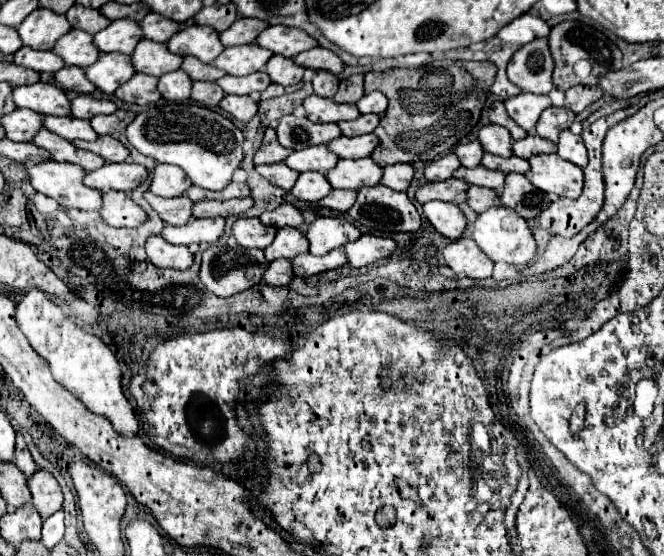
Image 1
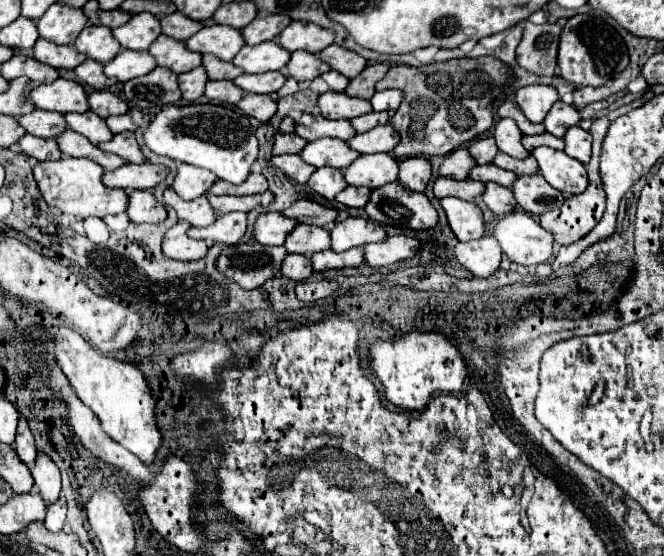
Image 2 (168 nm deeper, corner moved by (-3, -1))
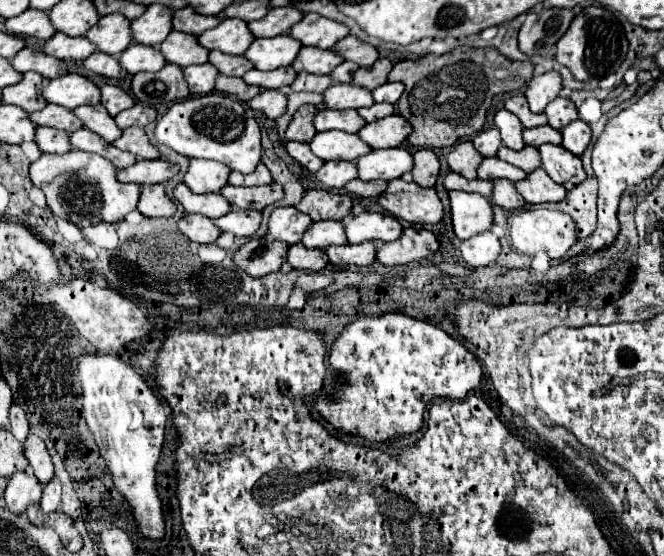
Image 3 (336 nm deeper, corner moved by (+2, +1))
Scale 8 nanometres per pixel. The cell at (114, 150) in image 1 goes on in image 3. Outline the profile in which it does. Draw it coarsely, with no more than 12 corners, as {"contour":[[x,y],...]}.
{"contour":[[138,126],[126,128],[112,142],[138,158],[160,158],[146,132]]}

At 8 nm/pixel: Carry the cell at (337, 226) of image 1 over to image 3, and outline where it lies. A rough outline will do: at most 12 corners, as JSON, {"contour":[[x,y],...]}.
{"contour":[[364,212],[346,224],[350,244],[398,240],[390,214]]}

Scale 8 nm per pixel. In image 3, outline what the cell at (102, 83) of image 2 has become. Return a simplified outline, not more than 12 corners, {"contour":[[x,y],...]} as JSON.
{"contour":[[94,52],[84,66],[106,78],[124,78],[118,58]]}

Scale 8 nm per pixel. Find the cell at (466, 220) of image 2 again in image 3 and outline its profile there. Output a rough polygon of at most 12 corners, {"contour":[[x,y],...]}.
{"contour":[[452,190],[454,232],[460,240],[490,230],[488,198]]}

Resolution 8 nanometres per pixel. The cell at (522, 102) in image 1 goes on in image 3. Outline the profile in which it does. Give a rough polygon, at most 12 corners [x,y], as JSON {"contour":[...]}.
{"contour":[[558,72],[534,76],[526,86],[532,112],[544,112],[562,88]]}

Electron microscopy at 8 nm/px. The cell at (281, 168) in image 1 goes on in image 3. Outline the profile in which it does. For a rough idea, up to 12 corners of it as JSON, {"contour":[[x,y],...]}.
{"contour":[[288,142],[288,154],[310,172],[318,172],[324,160],[310,152],[310,144]]}

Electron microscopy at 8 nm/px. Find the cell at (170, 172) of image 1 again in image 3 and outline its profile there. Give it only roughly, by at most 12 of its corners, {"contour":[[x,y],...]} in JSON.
{"contour":[[192,158],[184,182],[196,194],[220,192],[226,164]]}

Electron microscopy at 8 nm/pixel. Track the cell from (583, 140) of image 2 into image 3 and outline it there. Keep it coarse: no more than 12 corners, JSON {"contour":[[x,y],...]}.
{"contour":[[584,120],[562,128],[562,146],[580,156],[592,130]]}

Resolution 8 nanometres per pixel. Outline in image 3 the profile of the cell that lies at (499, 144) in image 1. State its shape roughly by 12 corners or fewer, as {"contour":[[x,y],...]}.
{"contour":[[508,110],[494,118],[504,146],[524,148],[522,122]]}

